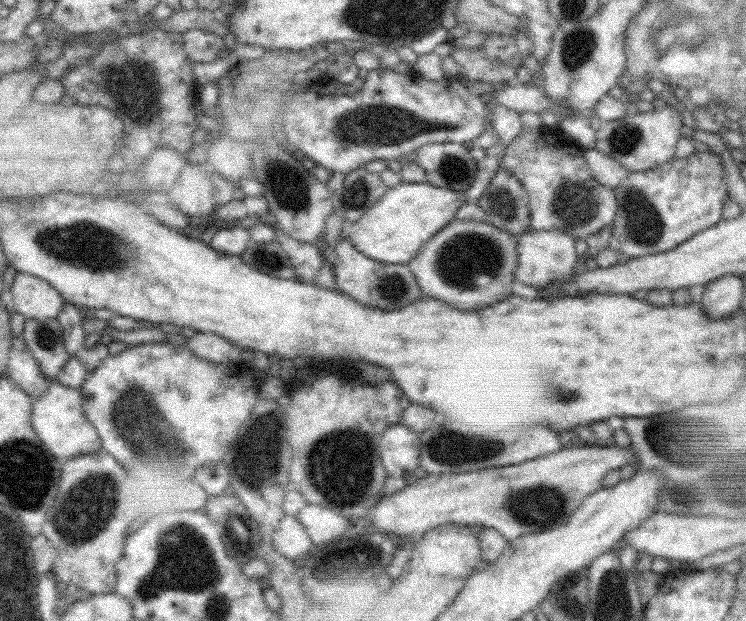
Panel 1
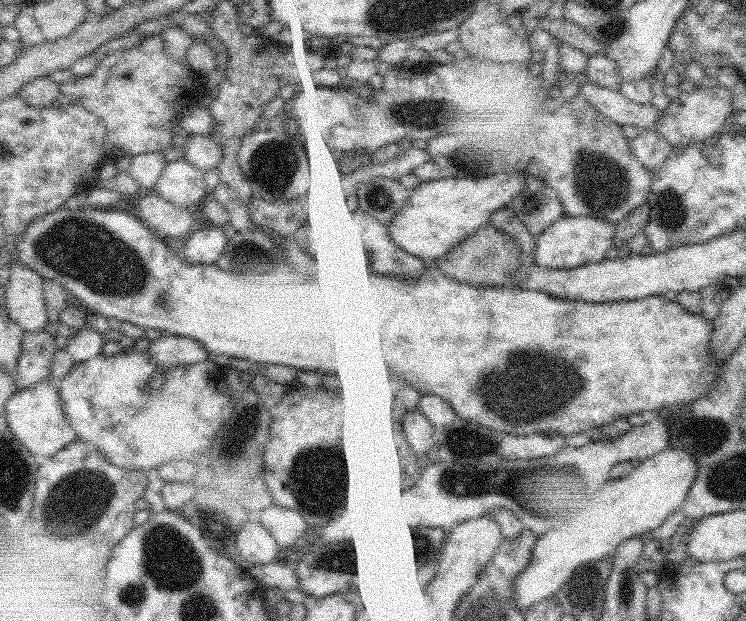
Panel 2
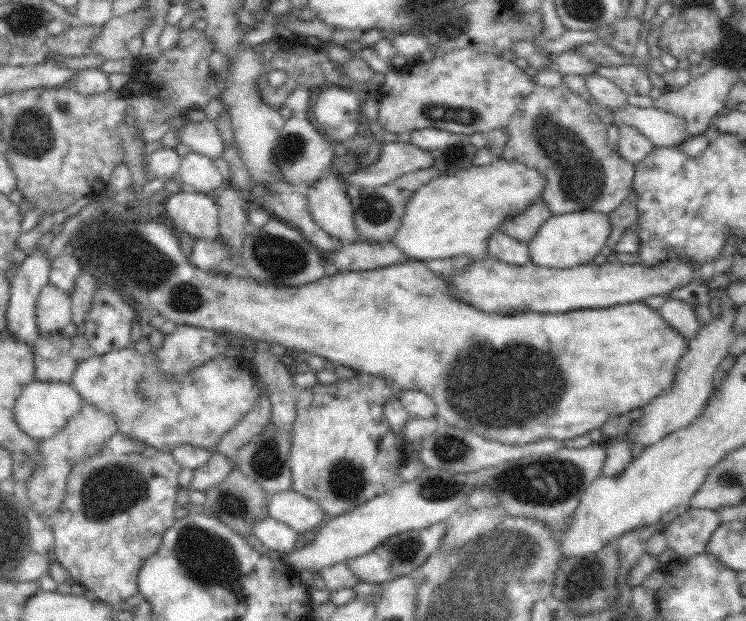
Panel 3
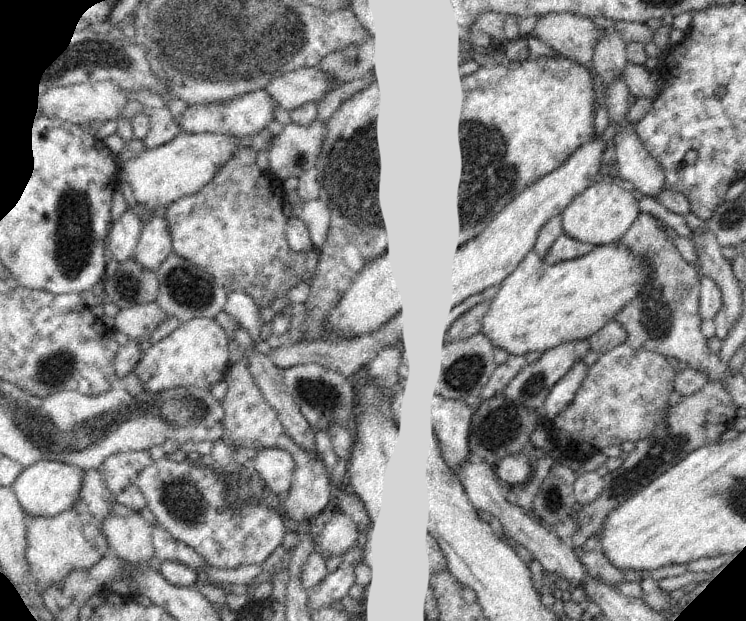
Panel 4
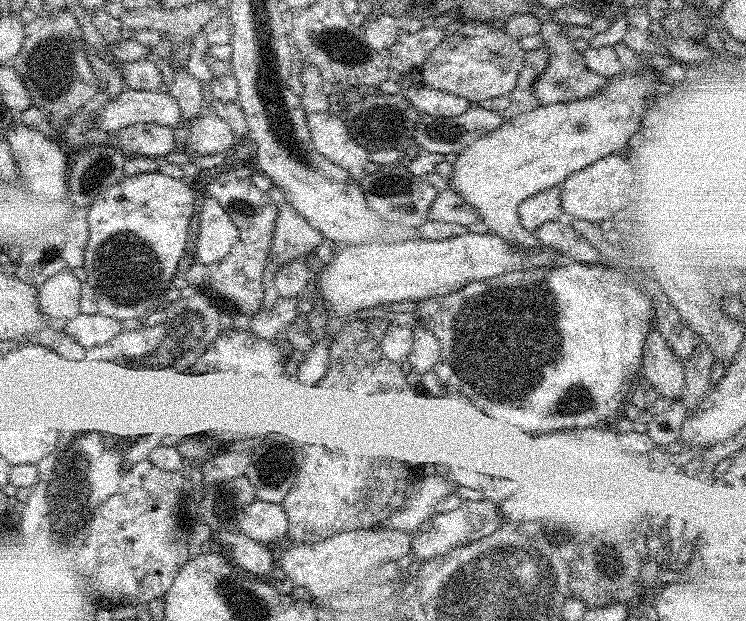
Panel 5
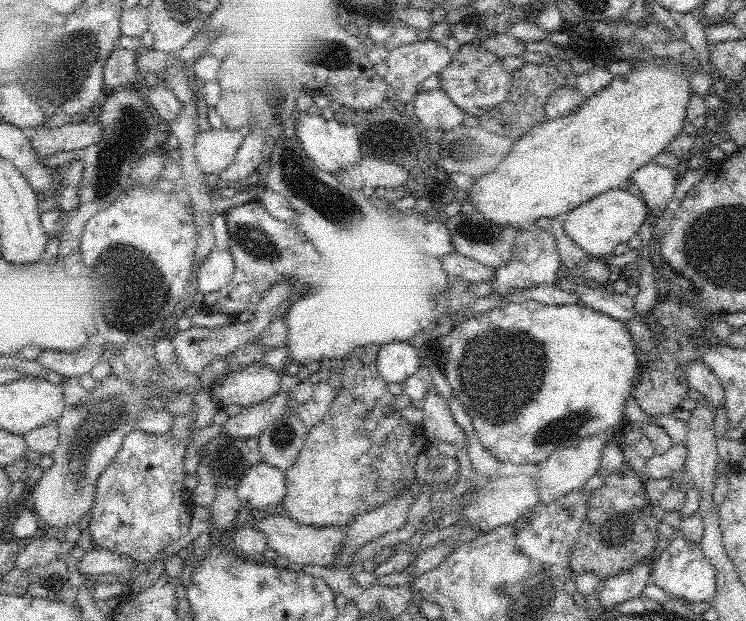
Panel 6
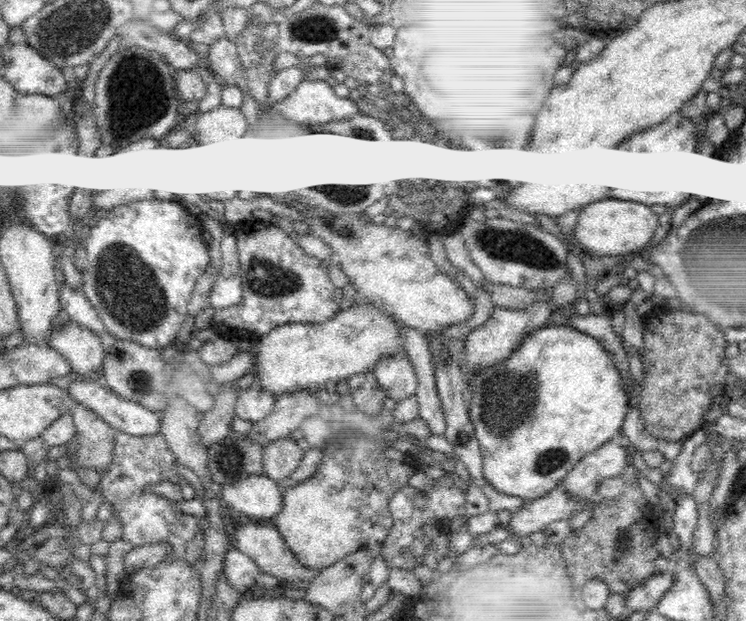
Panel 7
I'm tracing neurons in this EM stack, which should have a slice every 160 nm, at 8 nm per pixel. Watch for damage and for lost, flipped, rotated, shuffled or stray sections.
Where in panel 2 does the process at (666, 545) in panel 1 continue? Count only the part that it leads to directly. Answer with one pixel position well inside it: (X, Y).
(723, 537)

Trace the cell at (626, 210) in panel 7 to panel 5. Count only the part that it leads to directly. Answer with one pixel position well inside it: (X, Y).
(597, 190)

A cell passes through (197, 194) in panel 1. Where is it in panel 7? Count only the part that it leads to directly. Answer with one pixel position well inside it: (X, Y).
(221, 130)

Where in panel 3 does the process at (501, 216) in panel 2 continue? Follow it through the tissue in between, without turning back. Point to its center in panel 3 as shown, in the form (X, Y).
(500, 247)

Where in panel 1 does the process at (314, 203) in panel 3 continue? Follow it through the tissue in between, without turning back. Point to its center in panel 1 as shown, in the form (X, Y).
(385, 287)

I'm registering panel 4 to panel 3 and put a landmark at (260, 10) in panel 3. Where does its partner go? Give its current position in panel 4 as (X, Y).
(539, 600)

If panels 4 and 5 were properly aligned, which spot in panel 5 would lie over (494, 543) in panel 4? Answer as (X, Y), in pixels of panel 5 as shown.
(272, 70)

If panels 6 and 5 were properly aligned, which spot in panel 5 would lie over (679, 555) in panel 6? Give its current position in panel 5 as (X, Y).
(676, 581)

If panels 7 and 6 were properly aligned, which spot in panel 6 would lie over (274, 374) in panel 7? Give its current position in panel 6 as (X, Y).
(275, 350)

